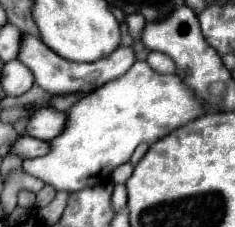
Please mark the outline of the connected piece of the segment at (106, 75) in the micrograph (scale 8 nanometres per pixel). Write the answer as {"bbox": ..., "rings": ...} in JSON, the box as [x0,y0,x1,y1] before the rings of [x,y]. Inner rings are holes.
{"bbox":[18,34,136,96],"rings":[[[22,34],[22,42],[20,42],[20,50],[18,50],[18,60],[32,70],[34,80],[36,80],[36,84],[40,88],[44,88],[48,94],[60,96],[60,94],[74,94],[74,92],[84,92],[84,90],[100,88],[106,82],[116,80],[118,76],[122,76],[136,62],[136,54],[134,54],[134,50],[130,46],[120,46],[110,56],[106,56],[106,58],[102,58],[98,62],[80,64],[80,62],[70,62],[66,58],[60,58],[48,46],[44,46],[44,42],[38,36]]]}

